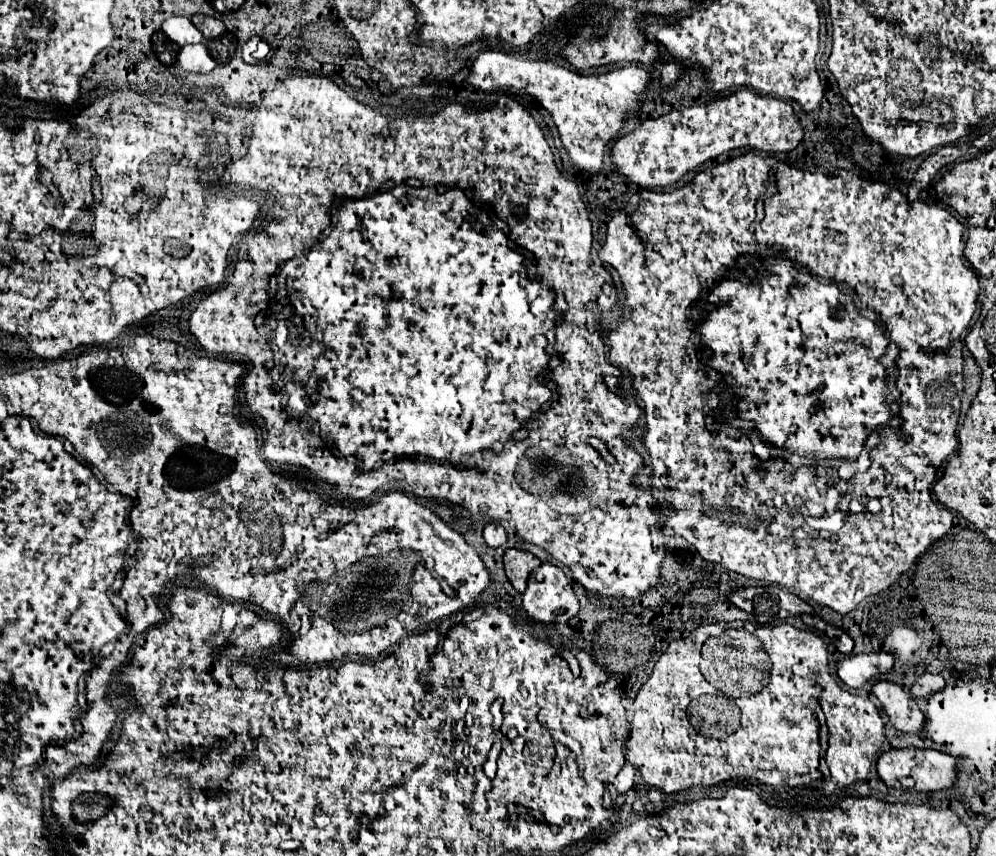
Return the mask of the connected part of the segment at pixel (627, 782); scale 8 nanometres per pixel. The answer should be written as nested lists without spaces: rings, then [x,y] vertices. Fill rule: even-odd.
[[[628,762],[624,765],[622,770],[617,775],[618,792],[623,794],[627,793],[634,786],[634,778],[637,769]]]

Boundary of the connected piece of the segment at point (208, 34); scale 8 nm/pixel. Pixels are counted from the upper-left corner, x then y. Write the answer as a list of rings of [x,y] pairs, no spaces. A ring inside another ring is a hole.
[[[195,13],[195,15],[191,17],[191,21],[193,21],[193,25],[203,33],[205,39],[215,39],[215,37],[219,37],[219,35],[225,33],[225,25],[223,25],[223,21],[217,19],[217,17]]]

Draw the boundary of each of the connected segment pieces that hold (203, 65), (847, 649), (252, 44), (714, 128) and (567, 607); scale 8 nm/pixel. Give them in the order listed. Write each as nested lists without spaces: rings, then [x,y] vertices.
[[[197,43],[197,45],[185,45],[177,53],[177,65],[183,67],[185,71],[195,71],[195,73],[209,73],[217,63],[211,59],[207,45]]]
[[[841,631],[841,633],[833,639],[833,645],[835,645],[835,649],[841,651],[841,653],[851,653],[851,651],[853,651],[853,639],[851,639],[845,631]]]
[[[251,37],[242,47],[243,60],[249,65],[257,65],[260,63],[260,61],[252,57],[252,53],[257,49],[257,43],[259,43],[259,37]]]
[[[737,89],[711,103],[643,121],[635,131],[623,135],[611,147],[611,163],[615,173],[639,187],[669,187],[707,159],[715,159],[725,151],[749,147],[767,153],[787,153],[793,151],[801,139],[803,127],[789,103],[777,97],[759,95],[751,89]]]
[[[541,563],[529,575],[523,609],[541,623],[563,623],[577,615],[579,599],[573,593],[571,581],[557,565]]]

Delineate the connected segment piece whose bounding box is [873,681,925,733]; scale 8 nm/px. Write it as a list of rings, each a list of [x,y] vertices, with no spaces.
[[[877,681],[873,685],[873,695],[879,699],[883,711],[895,729],[903,733],[917,733],[925,725],[925,715],[899,685],[891,681]]]

